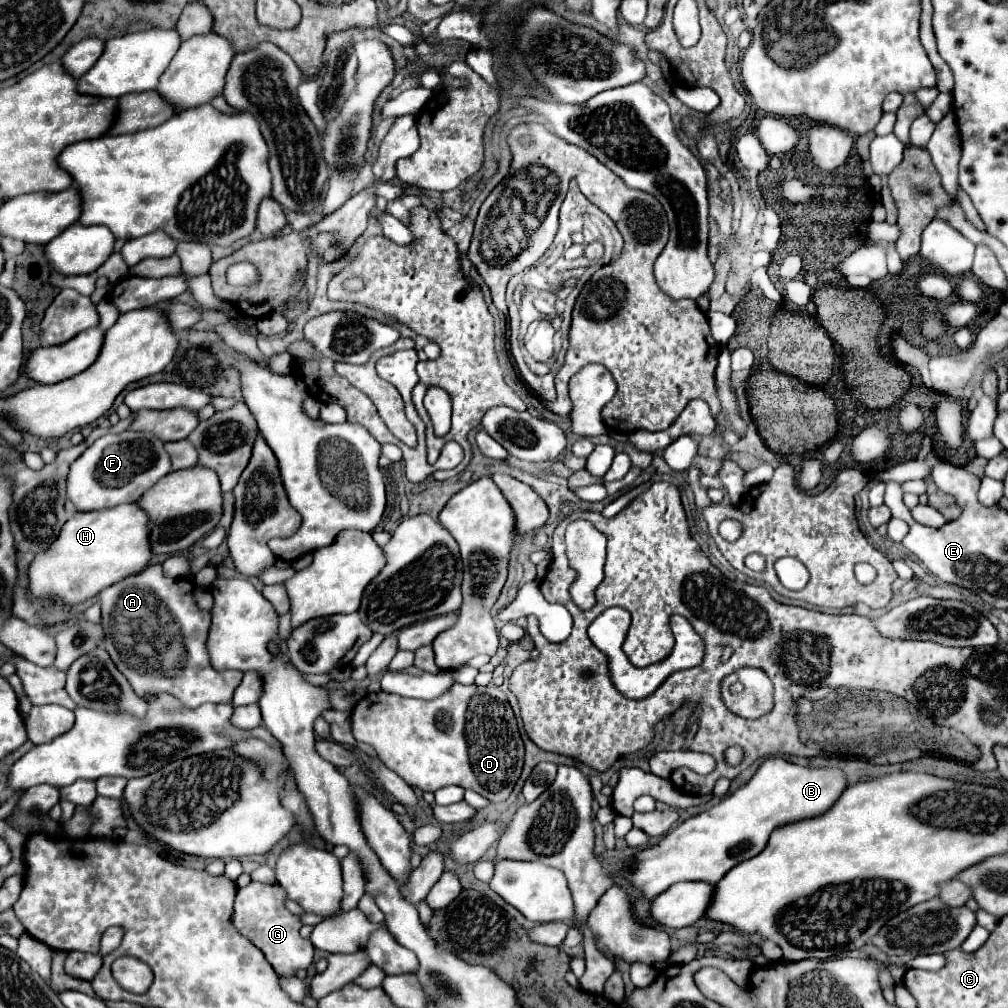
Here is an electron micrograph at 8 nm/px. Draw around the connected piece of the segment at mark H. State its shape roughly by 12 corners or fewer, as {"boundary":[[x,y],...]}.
{"boundary":[[134,503],[76,513],[28,565],[70,607],[152,559]]}

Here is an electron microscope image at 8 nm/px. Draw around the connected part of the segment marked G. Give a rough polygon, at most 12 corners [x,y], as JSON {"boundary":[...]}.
{"boundary":[[280,885],[238,889],[234,925],[280,975],[312,965],[314,945]]}

